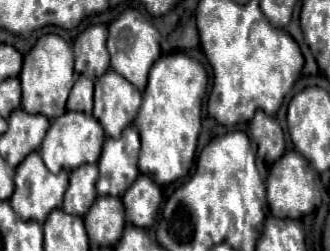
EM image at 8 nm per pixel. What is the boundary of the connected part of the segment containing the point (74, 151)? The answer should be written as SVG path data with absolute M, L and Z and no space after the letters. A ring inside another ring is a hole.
M65 112L65 114L57 116L57 120L51 124L39 152L41 152L41 158L45 160L45 166L51 172L73 170L73 168L79 168L81 164L97 162L103 140L105 140L105 132L93 116L87 116L83 112Z

